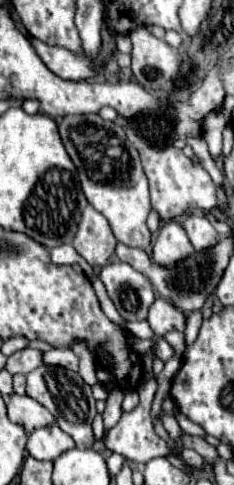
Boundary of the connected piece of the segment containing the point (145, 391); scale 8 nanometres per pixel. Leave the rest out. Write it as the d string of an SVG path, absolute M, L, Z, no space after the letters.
M151 377L151 379L145 383L145 387L139 389L141 401L139 401L137 409L133 409L131 413L123 413L123 417L119 419L119 423L105 433L105 445L107 445L109 451L119 453L119 455L123 455L125 459L135 461L135 463L147 463L147 461L151 461L151 459L155 459L155 457L165 457L165 455L173 453L173 451L167 447L167 443L153 431L153 423L151 423L151 415L149 415L149 411L151 411L151 401L153 401L153 397L155 397L157 387L159 387L159 385L157 385L157 379Z

